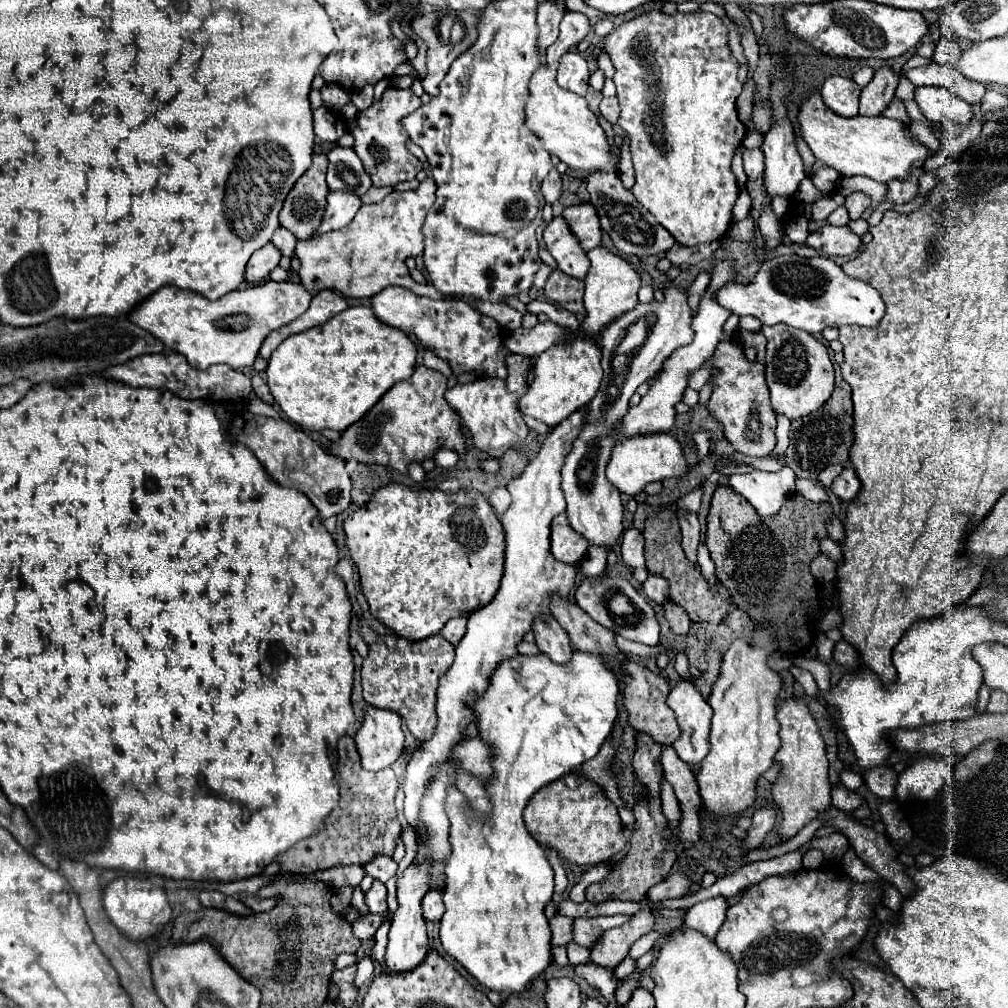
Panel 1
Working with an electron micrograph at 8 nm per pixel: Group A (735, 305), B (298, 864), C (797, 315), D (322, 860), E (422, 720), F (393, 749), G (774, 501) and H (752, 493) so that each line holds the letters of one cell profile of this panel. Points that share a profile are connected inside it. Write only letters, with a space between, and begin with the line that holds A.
A C
B D
E
F
G H

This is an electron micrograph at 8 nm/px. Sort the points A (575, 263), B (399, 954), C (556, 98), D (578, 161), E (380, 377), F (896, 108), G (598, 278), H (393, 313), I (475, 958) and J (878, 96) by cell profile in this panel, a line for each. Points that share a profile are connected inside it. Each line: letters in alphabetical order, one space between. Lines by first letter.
A
B
C D
E
F
G
H
I
J

